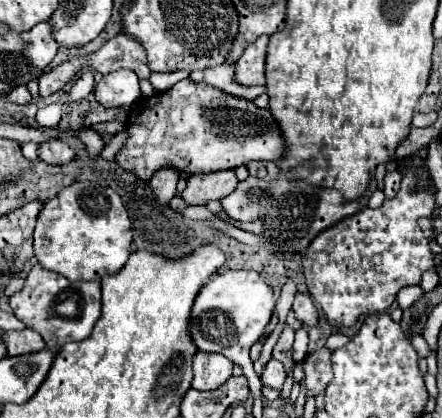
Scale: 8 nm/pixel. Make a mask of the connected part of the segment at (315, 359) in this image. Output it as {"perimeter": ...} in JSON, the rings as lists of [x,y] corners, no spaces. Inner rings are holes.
{"perimeter":[[[326,347],[316,349],[314,353],[308,353],[304,359],[304,373],[306,373],[306,393],[316,397],[318,393],[324,393],[326,387],[332,381],[332,351]]]}

